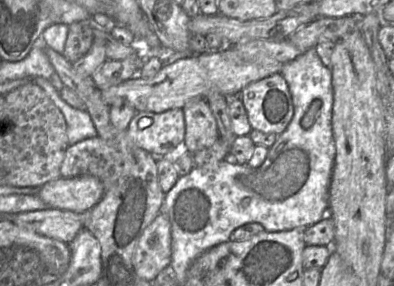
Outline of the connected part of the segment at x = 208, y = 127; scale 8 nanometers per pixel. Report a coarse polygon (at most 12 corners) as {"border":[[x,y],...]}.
{"border":[[193,99],[182,110],[183,150],[211,147],[219,132],[207,101]]}

